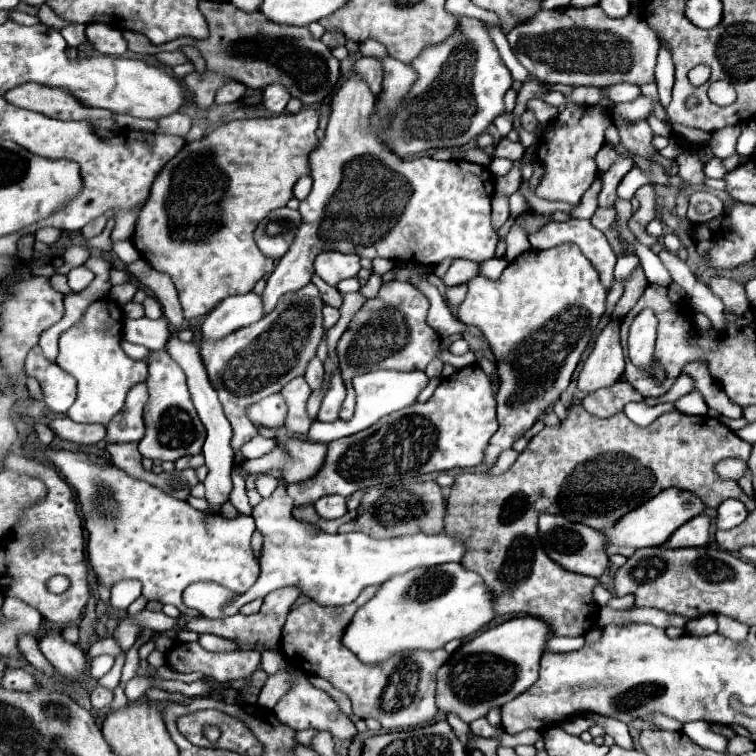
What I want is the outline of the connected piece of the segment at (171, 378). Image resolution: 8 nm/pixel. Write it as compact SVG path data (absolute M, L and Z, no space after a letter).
M166 350L160 352L150 352L148 356L148 404L144 406L144 424L146 424L146 434L138 442L138 450L144 458L150 460L178 460L188 454L200 454L202 444L206 442L206 428L200 422L192 400L190 392L186 388L186 376L184 372L174 372L178 370L174 366L174 360L168 356Z

